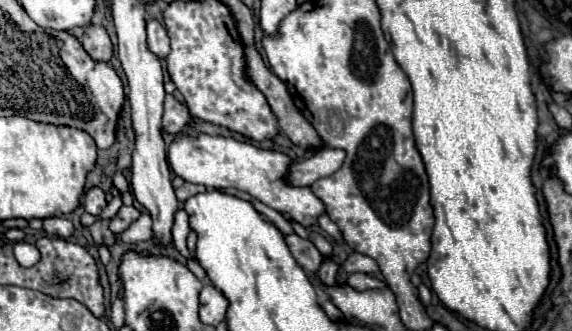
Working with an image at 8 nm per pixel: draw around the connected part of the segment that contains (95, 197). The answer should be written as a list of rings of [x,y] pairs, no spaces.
[[[98,186],[90,188],[90,190],[86,192],[84,210],[90,212],[90,214],[94,214],[94,216],[98,216],[98,214],[104,210],[104,206],[106,206],[106,194],[104,194],[104,190],[98,188]]]

